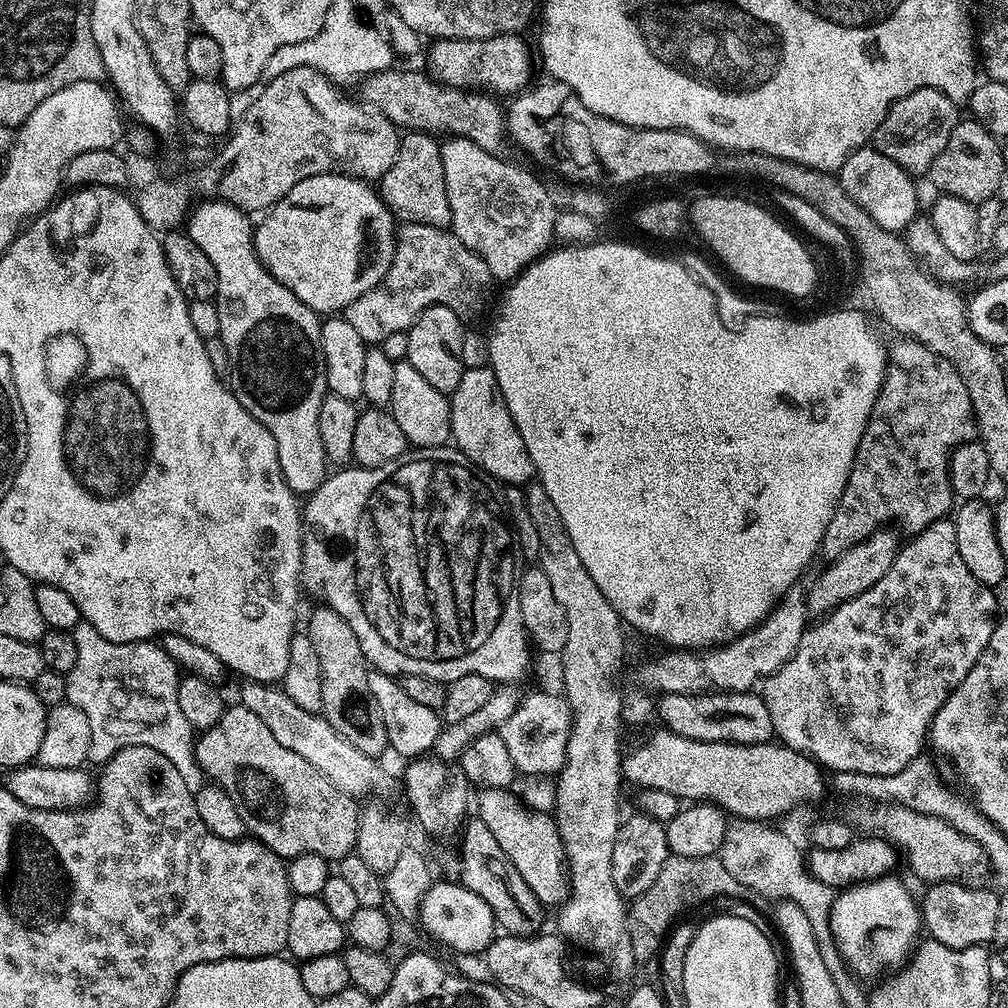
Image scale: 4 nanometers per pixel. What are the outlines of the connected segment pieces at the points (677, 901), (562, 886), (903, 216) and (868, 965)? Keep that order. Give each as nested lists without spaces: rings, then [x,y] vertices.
[[[669,855],[668,860],[662,862],[662,870],[658,870],[658,878],[654,878],[654,886],[650,886],[650,890],[635,897],[627,905],[630,946],[637,962],[644,962],[652,955],[653,959],[661,951],[670,929],[680,918],[676,916],[682,915],[695,904],[704,904],[707,900],[718,899],[719,896],[729,896],[732,900],[748,900],[753,899],[754,893],[726,870],[719,855],[706,858]]]
[[[486,788],[479,793],[480,797],[475,797],[474,808],[478,811],[478,818],[482,822],[486,822],[486,826],[490,829],[490,834],[494,834],[494,842],[498,842],[498,846],[502,846],[502,850],[506,854],[506,858],[514,866],[514,870],[518,870],[518,874],[522,874],[523,881],[526,886],[534,892],[534,898],[545,906],[559,906],[563,904],[564,899],[568,896],[568,869],[564,858],[564,847],[560,841],[560,835],[556,830],[555,819],[551,815],[535,810],[529,810],[523,799],[519,795],[515,796],[515,791],[507,788]]]
[[[865,146],[852,152],[850,158],[846,158],[844,165],[838,169],[838,175],[846,194],[850,194],[850,198],[862,210],[866,210],[866,214],[870,214],[870,218],[874,218],[874,222],[878,222],[882,230],[900,234],[917,219],[916,203],[920,200],[916,193],[917,181],[912,173],[896,162],[890,162],[890,158],[886,158],[886,154],[882,154],[874,146]]]
[[[889,874],[881,876],[879,880],[853,884],[843,889],[833,902],[832,913],[829,914],[832,939],[848,970],[857,979],[877,979],[887,973],[890,967],[892,970],[899,969],[907,963],[910,953],[921,939],[920,904],[917,897],[915,900],[904,889],[903,882],[896,878]]]

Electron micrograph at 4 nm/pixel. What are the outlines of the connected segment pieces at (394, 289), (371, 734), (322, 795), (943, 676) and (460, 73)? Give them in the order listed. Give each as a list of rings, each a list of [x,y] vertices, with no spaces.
[[[401,223],[396,234],[396,253],[384,282],[352,303],[346,310],[346,319],[354,330],[358,330],[358,338],[362,338],[365,345],[378,346],[389,334],[407,332],[422,310],[435,304],[454,310],[454,314],[462,318],[478,315],[488,300],[488,284],[492,283],[486,262],[482,262],[482,258],[470,251],[451,231],[425,224]]]
[[[327,606],[316,607],[320,608],[308,616],[306,634],[310,642],[314,642],[314,651],[322,665],[322,715],[338,734],[342,734],[342,738],[346,738],[346,742],[362,750],[362,754],[383,757],[383,752],[389,751],[386,726],[382,726],[382,716],[378,714],[378,706],[370,694],[370,668],[362,654],[362,646],[358,646],[358,638],[342,614]]]
[[[225,707],[219,722],[199,733],[194,751],[201,773],[230,794],[247,831],[275,856],[318,854],[326,861],[339,862],[349,855],[356,846],[357,801],[322,778],[306,758],[286,750],[258,714],[235,707]]]
[[[945,518],[934,522],[921,532],[915,533],[909,540],[912,541],[909,544],[907,541],[897,552],[890,570],[886,570],[886,574],[882,574],[882,578],[878,578],[878,582],[874,582],[870,590],[858,594],[858,598],[850,598],[850,602],[817,619],[816,625],[813,623],[808,626],[793,656],[777,672],[763,681],[762,695],[766,702],[766,710],[770,710],[770,722],[775,739],[785,748],[792,748],[804,756],[809,756],[825,770],[870,775],[890,775],[902,771],[910,761],[923,753],[920,751],[926,748],[928,730],[932,727],[934,714],[938,714],[938,710],[960,685],[962,678],[970,674],[974,662],[978,662],[978,654],[982,654],[982,650],[986,650],[986,642],[990,642],[990,634],[998,619],[996,593],[989,585],[978,582],[978,578],[970,574],[970,570],[966,570],[966,562],[962,562],[962,554],[958,554],[955,519]]]
[[[513,34],[510,36],[495,36],[494,38],[486,38],[485,40],[437,40],[431,46],[432,49],[428,52],[428,68],[427,71],[431,73],[435,79],[439,80],[441,84],[450,86],[451,88],[466,88],[469,90],[479,90],[489,94],[495,94],[497,97],[507,98],[515,97],[517,94],[525,91],[529,87],[530,81],[528,79],[532,76],[532,56],[534,60],[534,52],[528,49],[528,44],[524,41],[525,37],[520,34]]]

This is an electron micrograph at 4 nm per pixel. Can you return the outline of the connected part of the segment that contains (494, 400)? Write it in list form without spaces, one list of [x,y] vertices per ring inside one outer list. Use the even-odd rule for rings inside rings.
[[[491,367],[465,368],[458,390],[450,394],[450,403],[451,443],[470,463],[504,486],[524,486],[533,479],[534,469],[526,442],[522,442],[522,434],[518,434],[518,426],[514,426],[514,418],[502,398],[498,378]]]

